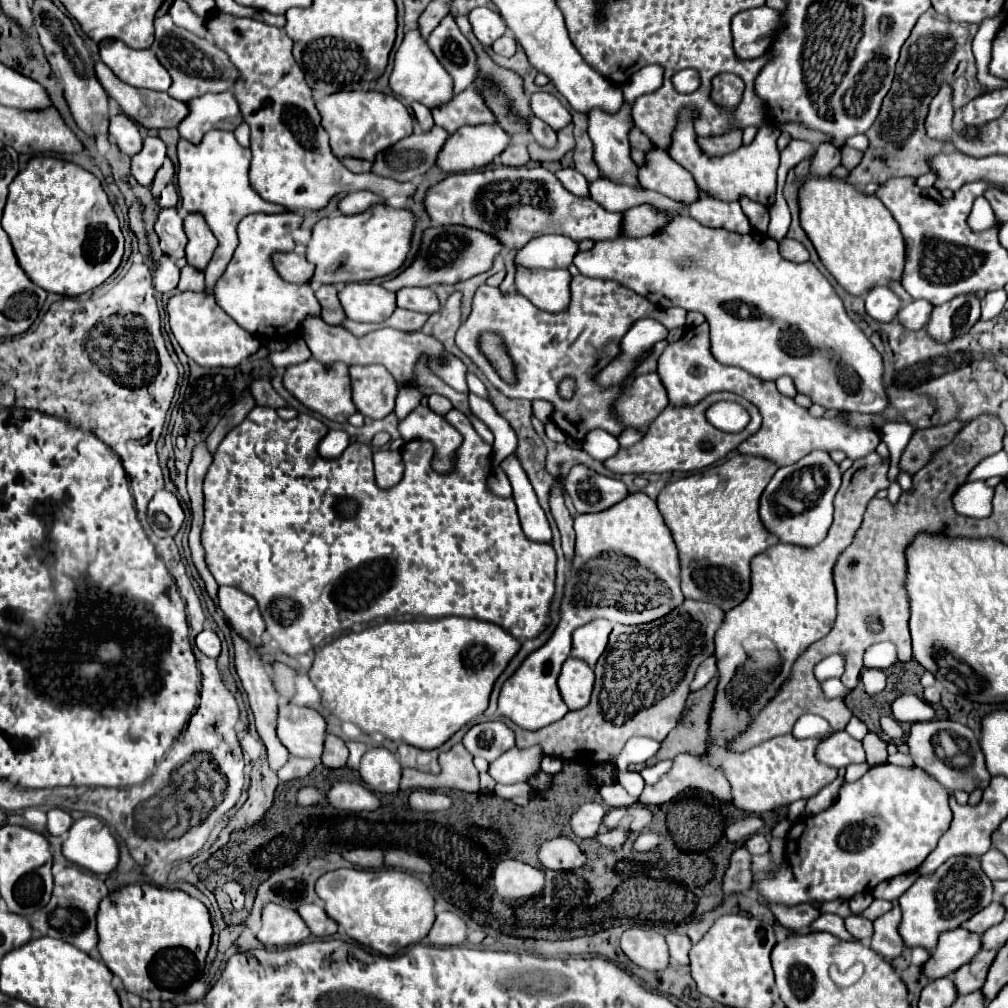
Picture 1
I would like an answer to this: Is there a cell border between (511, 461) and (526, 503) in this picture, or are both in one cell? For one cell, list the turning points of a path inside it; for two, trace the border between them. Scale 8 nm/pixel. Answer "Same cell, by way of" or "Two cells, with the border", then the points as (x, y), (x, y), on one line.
Same cell, by way of (527, 500)

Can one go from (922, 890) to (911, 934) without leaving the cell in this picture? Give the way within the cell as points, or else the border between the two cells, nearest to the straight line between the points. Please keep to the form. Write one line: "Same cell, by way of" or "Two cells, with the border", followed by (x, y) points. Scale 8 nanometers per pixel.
Same cell, by way of (918, 917), (908, 920)

